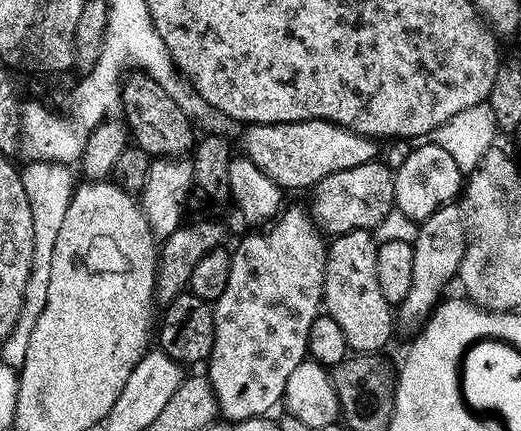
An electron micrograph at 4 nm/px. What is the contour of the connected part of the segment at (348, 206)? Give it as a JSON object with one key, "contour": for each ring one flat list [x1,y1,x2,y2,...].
{"contour":[[372,160,363,166,336,172,323,178,311,189,313,201,307,204,307,211,322,233,334,237,351,230,376,230,389,212,394,211,394,173,391,168,381,163]]}

